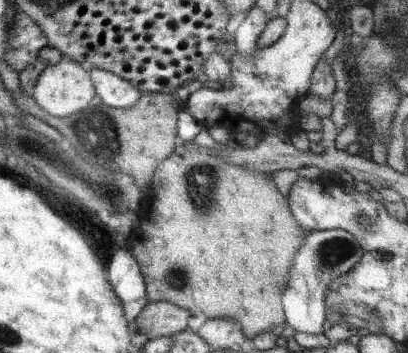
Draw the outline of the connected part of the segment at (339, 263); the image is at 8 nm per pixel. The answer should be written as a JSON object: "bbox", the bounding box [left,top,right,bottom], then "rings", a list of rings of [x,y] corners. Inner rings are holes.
{"bbox":[281,229,363,334],"rings":[[[343,229],[313,231],[304,234],[304,241],[295,254],[289,268],[288,288],[281,296],[286,323],[293,325],[295,331],[309,334],[323,334],[323,323],[327,315],[325,292],[328,285],[340,275],[346,274],[363,255],[359,243],[351,233]]]}

